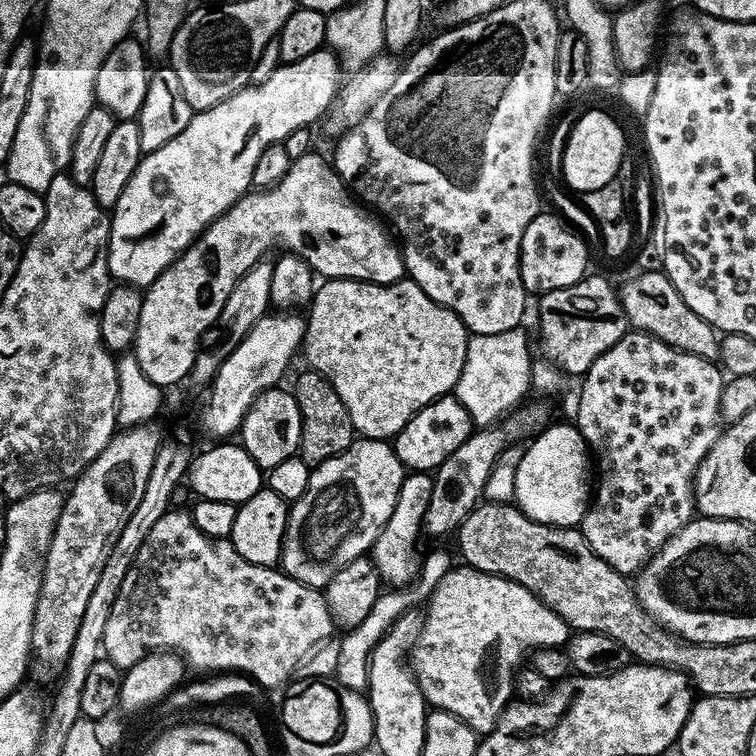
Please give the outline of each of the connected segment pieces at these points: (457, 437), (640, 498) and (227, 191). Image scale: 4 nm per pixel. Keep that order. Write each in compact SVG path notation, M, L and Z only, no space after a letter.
M454 394L439 396L434 403L426 405L422 410L418 410L418 414L414 414L410 418L410 422L406 422L406 426L402 426L402 430L394 438L394 447L398 458L404 464L408 472L427 472L435 473L438 466L442 466L442 462L446 462L446 458L450 458L450 454L454 454L454 450L458 450L458 446L462 446L462 442L466 442L466 438L470 438L474 431L474 425L470 414L466 410L466 406L462 406L462 402Z
M629 330L621 340L614 342L614 346L610 346L610 350L606 350L606 354L599 356L594 362L594 366L590 366L590 370L584 373L579 381L580 401L576 404L574 423L580 429L582 438L588 443L588 451L594 457L595 471L596 468L600 471L600 485L597 488L595 485L588 510L578 527L588 545L594 550L594 554L598 554L598 558L602 558L607 564L614 566L614 570L618 570L624 576L631 577L633 574L639 573L645 564L652 561L658 549L672 537L673 529L671 527L664 528L667 524L672 524L671 526L688 524L694 518L696 471L702 458L706 458L706 454L714 446L714 442L718 442L722 431L720 403L725 383L726 380L721 369L713 361L703 360L694 354L686 354L682 350L672 348L666 342L654 338L649 332L635 330Z
M322 47L314 54L310 54L293 64L281 64L279 68L274 70L274 74L270 74L270 78L253 82L247 88L230 94L230 98L218 102L218 106L210 106L201 112L193 111L186 130L182 130L182 134L178 134L178 138L170 138L170 142L166 142L166 146L141 156L138 170L134 170L126 190L122 190L122 198L118 198L115 208L111 209L110 212L112 225L110 226L110 238L108 239L108 273L112 275L113 281L119 282L124 286L147 290L215 220L222 214L226 214L226 210L230 210L230 206L234 206L234 202L238 202L242 197L248 195L252 188L254 165L258 163L258 158L261 156L262 150L266 150L266 146L283 144L287 136L294 134L294 130L315 125L315 120L320 115L323 117L333 107L334 101L337 99L342 87L340 72L342 73L342 65L336 53L327 47Z

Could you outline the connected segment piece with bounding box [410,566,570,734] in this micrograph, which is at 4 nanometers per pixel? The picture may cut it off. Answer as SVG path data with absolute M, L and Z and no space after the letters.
M453 566L448 573L438 582L437 588L426 603L426 615L424 616L424 625L420 631L420 637L416 640L416 644L412 648L410 663L413 672L416 673L416 681L422 690L424 699L428 701L433 709L449 712L458 717L462 722L466 722L466 726L470 726L473 732L477 734L487 734L494 730L494 726L498 722L498 718L504 713L504 709L508 707L513 699L515 691L515 675L521 667L520 659L527 657L538 648L558 648L567 645L570 635L570 629L566 621L561 616L554 614L554 610L550 610L550 606L546 606L537 596L530 590L526 590L526 586L522 586L513 580L507 580L504 576L495 576L489 572L483 572L477 568L467 566Z

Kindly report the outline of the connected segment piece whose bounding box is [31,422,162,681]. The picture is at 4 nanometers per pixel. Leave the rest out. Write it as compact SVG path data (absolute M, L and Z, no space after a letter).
M156 422L139 424L133 428L117 431L106 446L106 450L102 450L102 454L98 454L98 458L94 458L90 466L86 466L82 475L71 481L67 489L68 496L63 497L64 505L56 529L52 531L48 553L44 556L40 598L36 603L32 627L31 659L34 661L34 672L44 680L55 681L63 673L70 658L70 650L74 646L74 638L78 638L78 626L82 626L82 614L86 614L86 602L90 602L90 594L94 594L98 578L102 578L102 566L106 566L106 558L110 558L114 542L118 542L126 522L130 522L130 518L138 510L142 494L146 494L146 482L150 482L150 470L154 470L154 458L162 443L158 425Z

